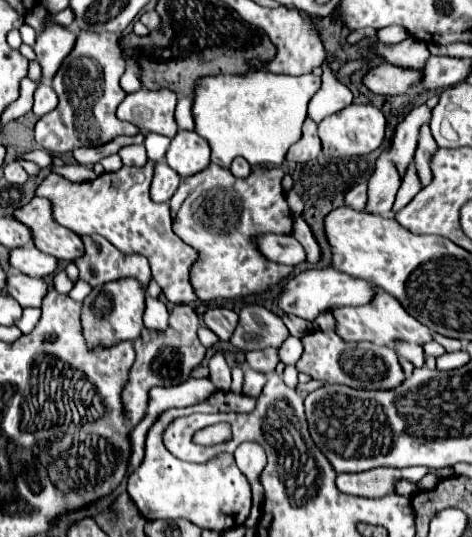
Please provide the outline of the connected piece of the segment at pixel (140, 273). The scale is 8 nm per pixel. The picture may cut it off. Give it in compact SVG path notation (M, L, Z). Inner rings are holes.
M87 235L81 239L85 243L85 255L79 257L75 265L79 269L79 277L85 283L97 287L109 281L133 277L143 285L143 289L147 289L151 281L151 271L145 257L123 255L101 235Z

